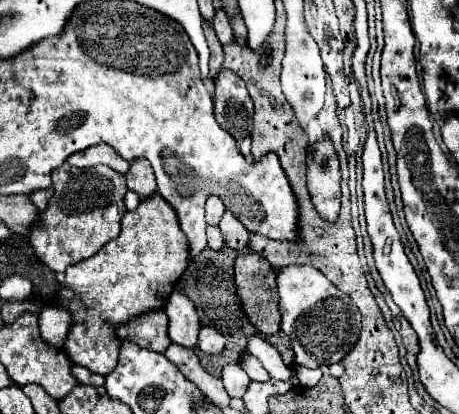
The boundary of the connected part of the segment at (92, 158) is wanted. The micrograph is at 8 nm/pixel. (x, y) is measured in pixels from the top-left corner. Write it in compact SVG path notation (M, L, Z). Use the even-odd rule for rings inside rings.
M97 144L91 148L85 148L83 152L75 152L67 158L67 162L71 166L97 166L97 164L105 164L109 168L113 168L119 174L127 174L129 170L129 162L125 162L109 144Z

